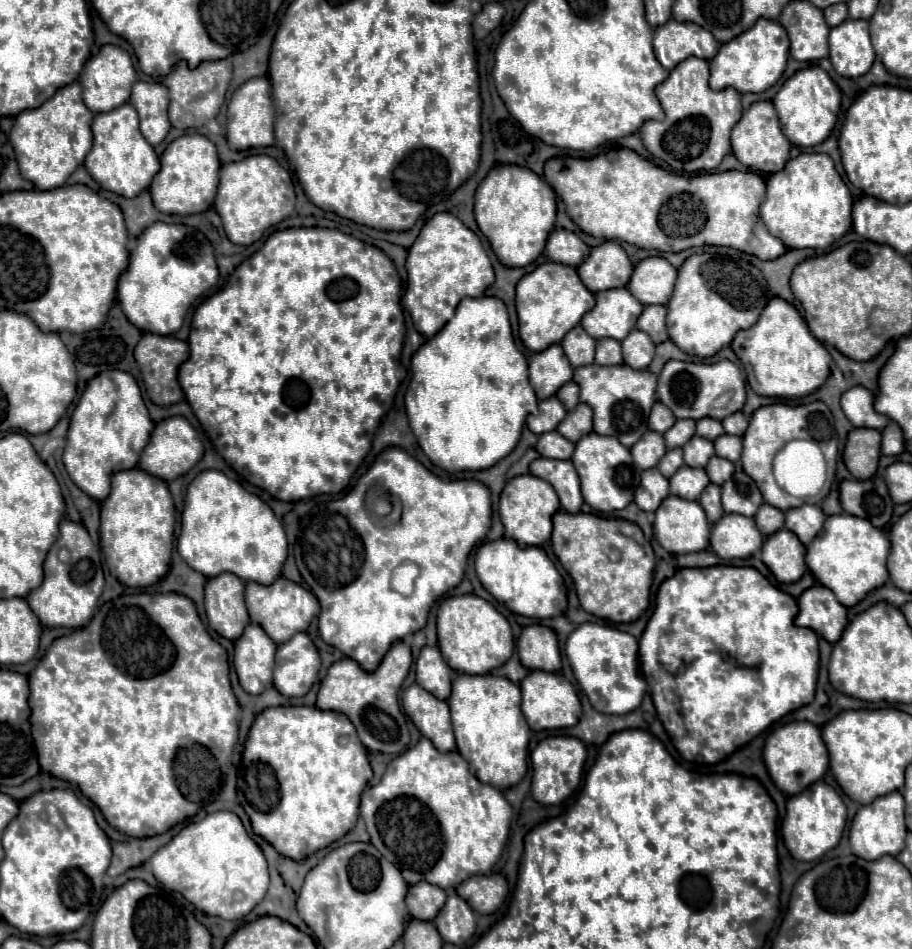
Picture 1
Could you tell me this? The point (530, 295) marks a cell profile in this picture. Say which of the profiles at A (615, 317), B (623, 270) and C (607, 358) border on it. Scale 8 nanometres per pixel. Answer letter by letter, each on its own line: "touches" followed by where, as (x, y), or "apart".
A: touches (588, 310)
B: touches (583, 283)
C: apart

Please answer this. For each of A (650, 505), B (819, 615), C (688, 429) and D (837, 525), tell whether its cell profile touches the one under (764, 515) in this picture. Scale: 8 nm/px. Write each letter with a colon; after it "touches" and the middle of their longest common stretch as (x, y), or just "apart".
A: apart
B: apart
C: apart
D: apart

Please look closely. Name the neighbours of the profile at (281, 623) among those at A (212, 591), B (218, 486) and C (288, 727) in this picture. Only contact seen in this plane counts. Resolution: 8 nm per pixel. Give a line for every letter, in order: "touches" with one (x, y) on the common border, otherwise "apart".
A: touches (245, 603)
B: touches (262, 584)
C: apart

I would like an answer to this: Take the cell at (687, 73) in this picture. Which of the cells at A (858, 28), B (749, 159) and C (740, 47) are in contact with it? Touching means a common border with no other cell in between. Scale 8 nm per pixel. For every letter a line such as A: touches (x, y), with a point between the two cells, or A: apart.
A: apart
B: touches (731, 131)
C: touches (721, 89)

